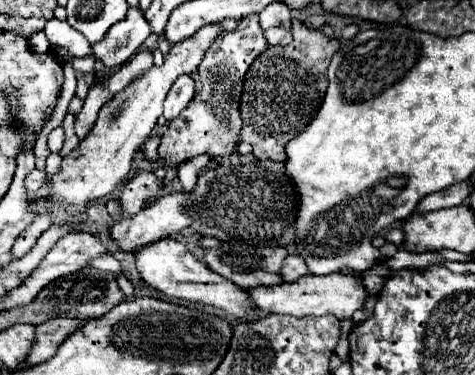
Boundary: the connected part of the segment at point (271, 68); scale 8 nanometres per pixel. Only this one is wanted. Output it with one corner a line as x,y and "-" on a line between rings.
293,20
293,42
289,46
271,46
253,62
249,78
245,80
245,94
241,98
243,130
241,140
253,146
257,160
285,162
285,142
295,138
317,114
327,90
327,66
339,48
339,40
323,36
319,30
303,26

